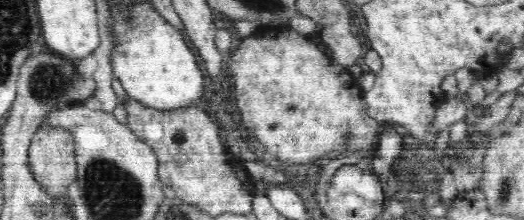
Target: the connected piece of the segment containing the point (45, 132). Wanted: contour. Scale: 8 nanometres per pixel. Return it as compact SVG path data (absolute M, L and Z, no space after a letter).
M44 124L35 132L28 150L31 172L55 201L66 198L69 186L76 180L73 176L73 139L67 129Z

